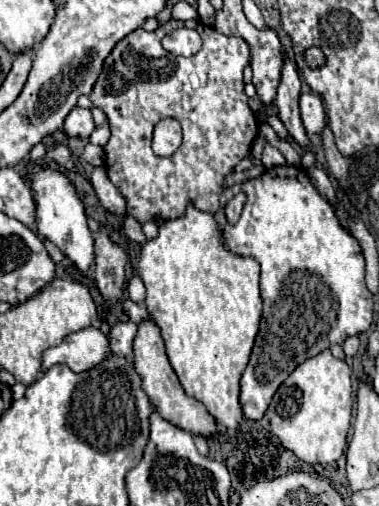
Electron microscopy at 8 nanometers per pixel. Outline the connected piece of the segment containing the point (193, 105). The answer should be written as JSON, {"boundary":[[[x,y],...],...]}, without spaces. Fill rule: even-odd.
{"boundary":[[[169,19],[165,25],[151,33],[145,29],[135,29],[113,47],[113,51],[103,63],[103,71],[89,99],[93,107],[99,107],[107,115],[111,137],[105,145],[105,165],[109,179],[115,183],[115,187],[119,187],[121,195],[127,199],[127,215],[133,215],[139,223],[145,223],[155,217],[175,219],[185,213],[185,207],[189,203],[195,203],[197,209],[217,213],[225,177],[233,173],[235,165],[241,159],[249,157],[251,143],[259,133],[259,121],[249,109],[247,95],[243,91],[245,65],[249,65],[249,45],[241,37],[227,37],[215,31],[213,27],[203,25],[201,21]],[[177,27],[191,27],[199,31],[203,47],[197,55],[189,59],[175,57],[161,47],[161,39]],[[163,117],[179,119],[185,133],[185,143],[175,155],[161,159],[155,157],[155,153],[151,151],[151,133]]]}

